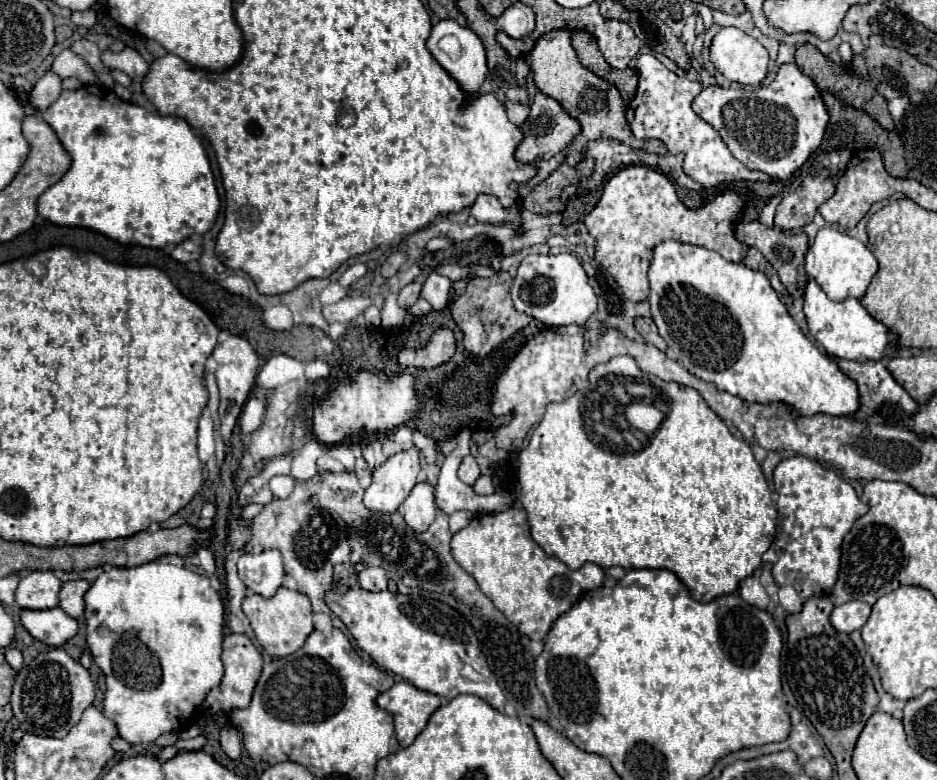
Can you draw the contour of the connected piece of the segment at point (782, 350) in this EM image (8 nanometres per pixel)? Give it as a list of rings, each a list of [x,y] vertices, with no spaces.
[[[661,241],[653,249],[649,283],[651,317],[659,335],[667,341],[671,353],[679,357],[679,363],[695,377],[751,403],[785,403],[799,417],[827,413],[833,417],[859,419],[861,403],[857,383],[801,333],[763,273],[743,263],[727,261],[719,253],[699,245]]]

